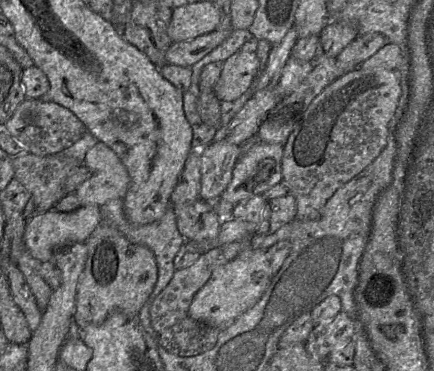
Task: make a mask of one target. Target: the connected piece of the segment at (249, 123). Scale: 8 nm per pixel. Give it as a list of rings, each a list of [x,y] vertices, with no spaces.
[[[276,89],[257,90],[228,124],[217,128],[213,141],[242,145],[257,135],[261,124],[281,98]]]

